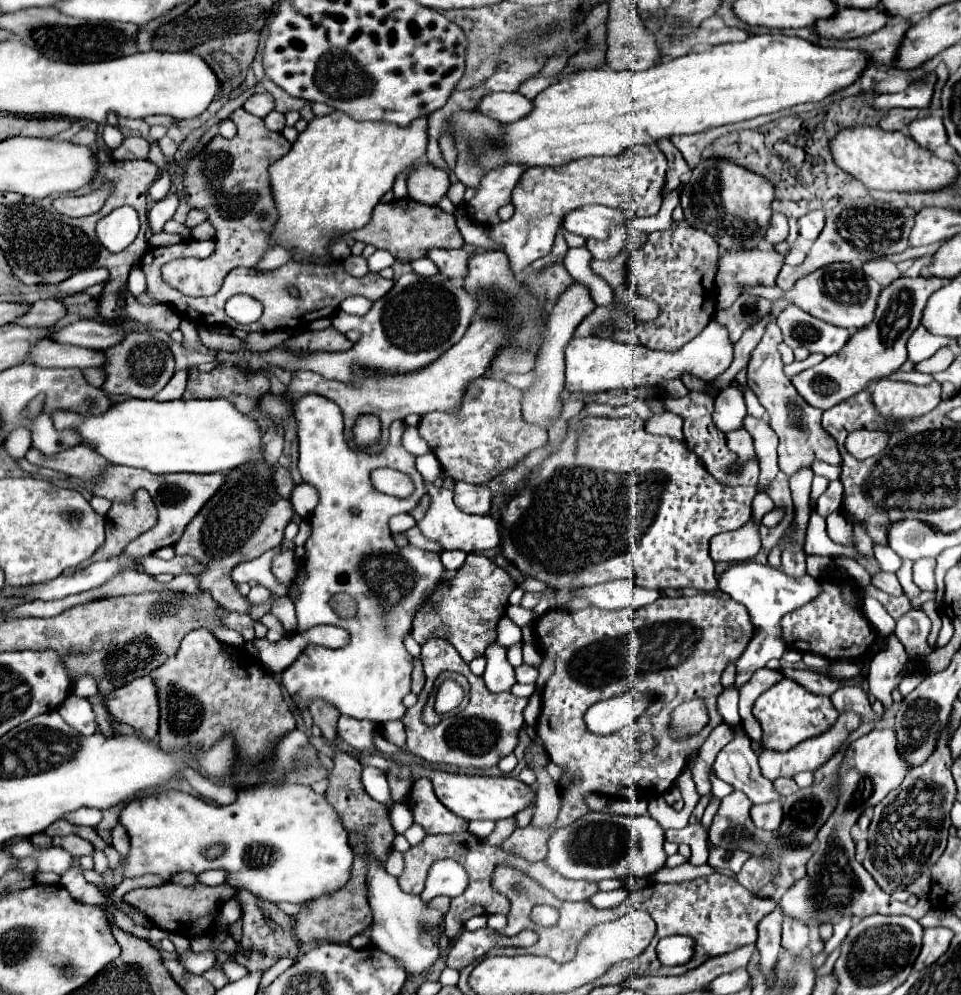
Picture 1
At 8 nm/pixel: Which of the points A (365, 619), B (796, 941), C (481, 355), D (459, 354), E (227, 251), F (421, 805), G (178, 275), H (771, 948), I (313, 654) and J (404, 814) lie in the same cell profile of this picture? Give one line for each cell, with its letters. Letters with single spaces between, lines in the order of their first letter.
A I
B
C D
E G
F
H
J

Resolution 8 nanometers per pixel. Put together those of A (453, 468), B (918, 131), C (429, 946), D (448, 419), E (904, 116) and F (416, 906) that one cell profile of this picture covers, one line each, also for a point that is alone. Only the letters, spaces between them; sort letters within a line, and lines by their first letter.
A D
B
C F
E

